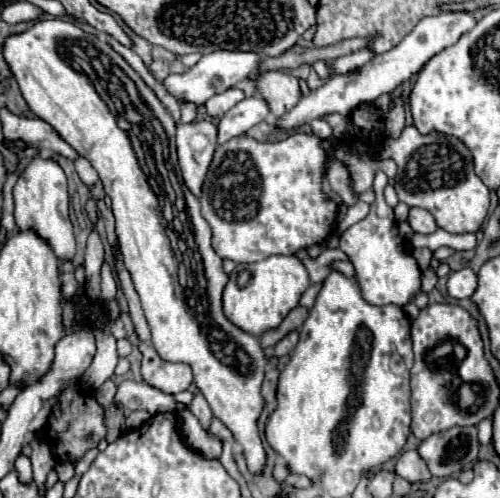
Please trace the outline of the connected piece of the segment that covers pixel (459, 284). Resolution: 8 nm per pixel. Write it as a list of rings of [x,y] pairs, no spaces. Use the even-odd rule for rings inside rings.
[[[461,268],[457,272],[451,272],[447,280],[447,290],[449,296],[457,300],[473,296],[473,292],[477,290],[477,274],[471,268]]]

